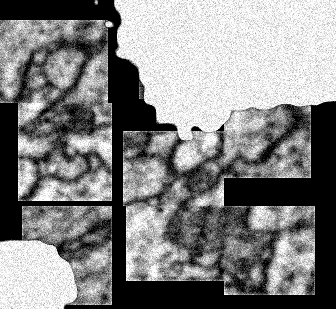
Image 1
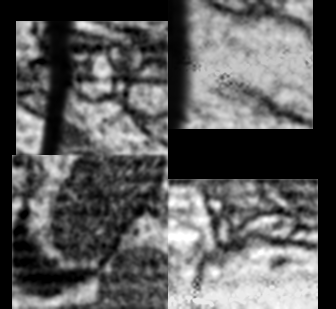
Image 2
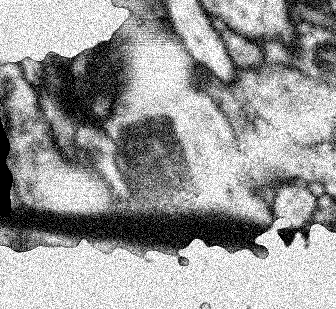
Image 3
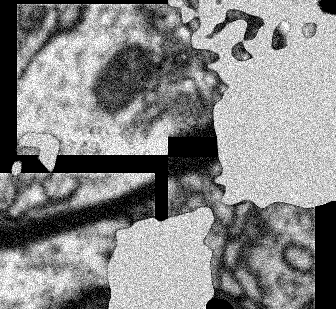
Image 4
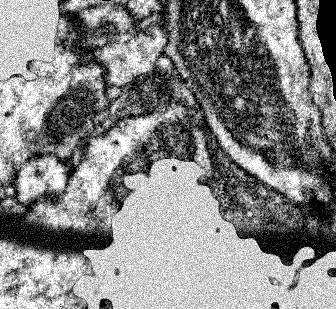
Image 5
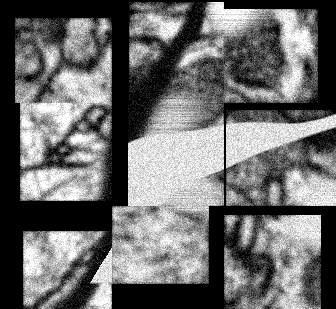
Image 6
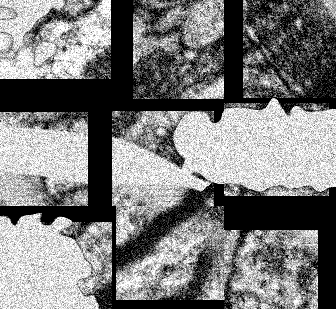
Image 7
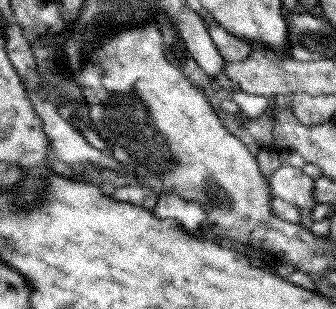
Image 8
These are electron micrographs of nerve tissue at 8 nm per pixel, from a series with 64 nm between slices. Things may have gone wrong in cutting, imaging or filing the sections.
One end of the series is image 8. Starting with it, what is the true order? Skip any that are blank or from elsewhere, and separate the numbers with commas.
8, 3, 1, 2, 6, 7, 5, 4

